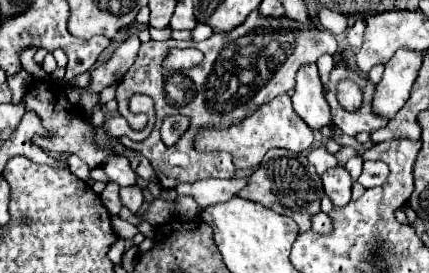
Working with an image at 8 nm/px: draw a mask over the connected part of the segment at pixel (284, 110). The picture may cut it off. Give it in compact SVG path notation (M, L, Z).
M287 93L265 103L253 115L243 119L239 125L233 125L223 131L221 129L203 129L195 137L195 147L201 151L211 151L211 149L229 151L233 155L233 163L237 169L259 167L263 155L271 147L283 147L293 153L303 153L303 151L311 149L311 145L313 145L313 131L307 127L307 123L303 123L303 119L299 119L299 115L295 115L291 97Z

